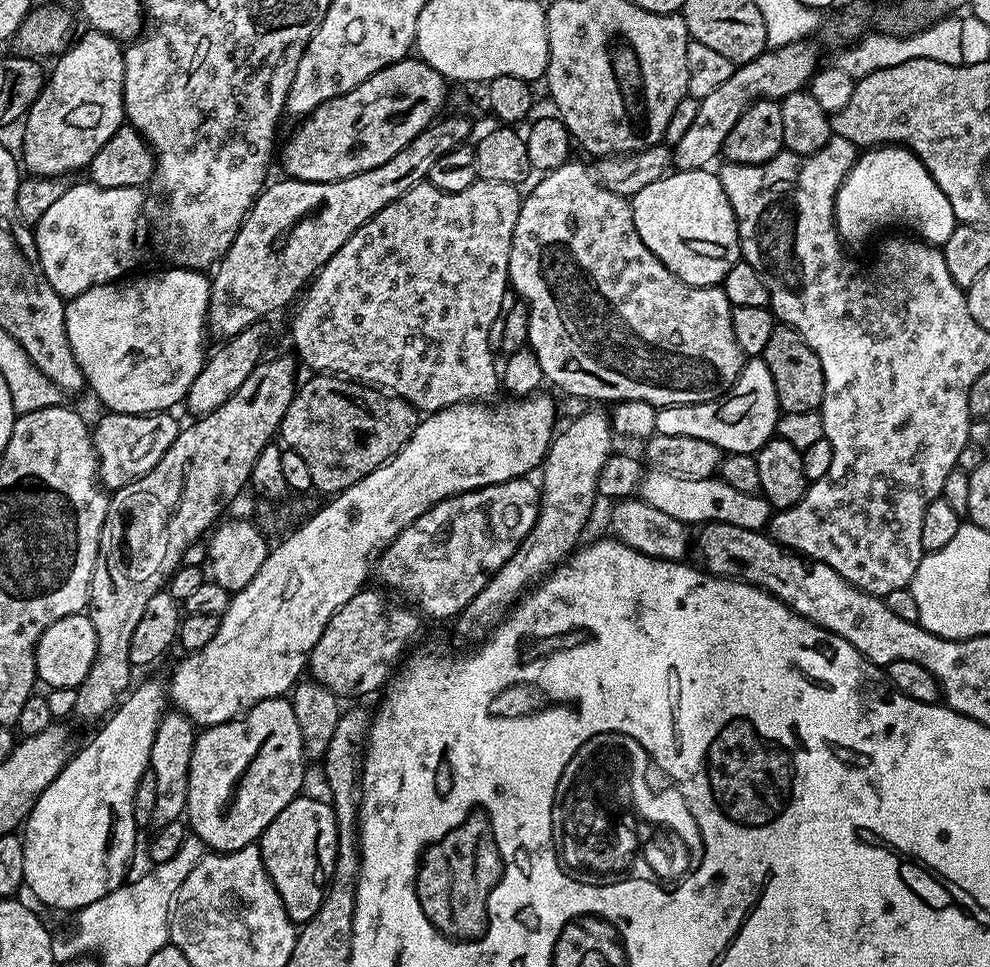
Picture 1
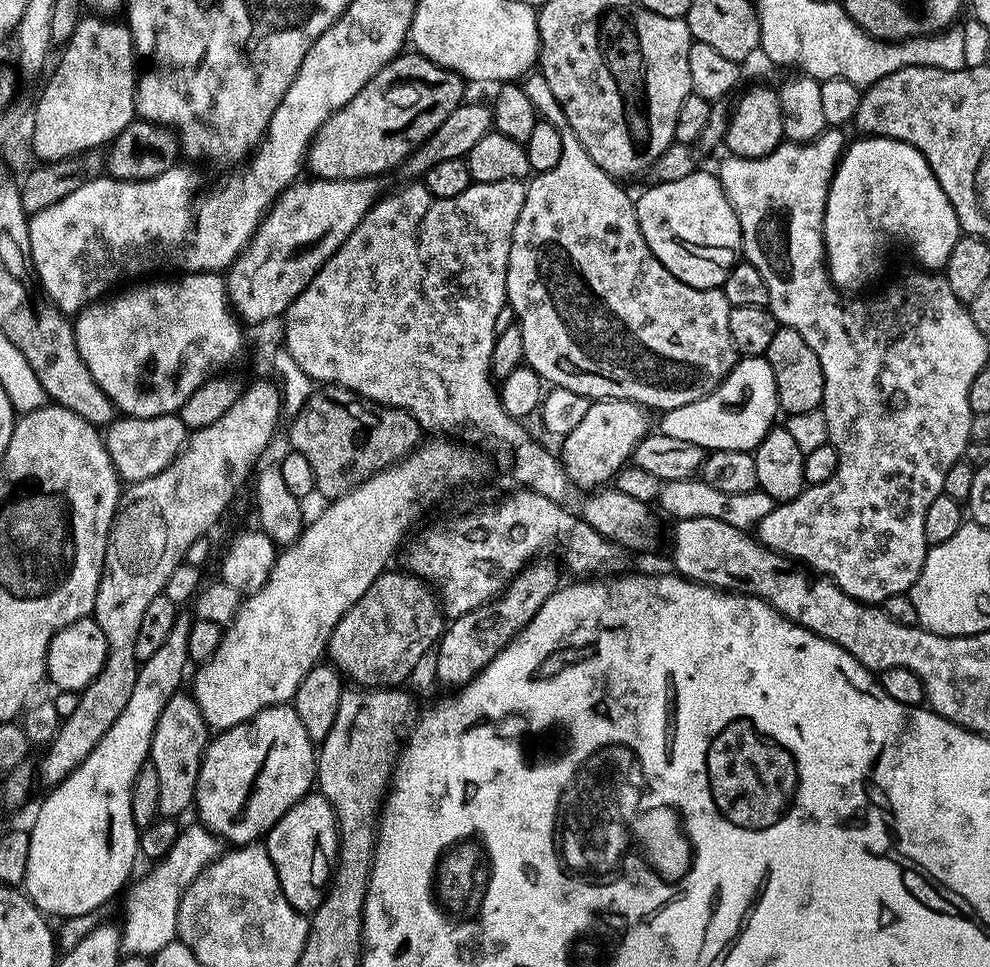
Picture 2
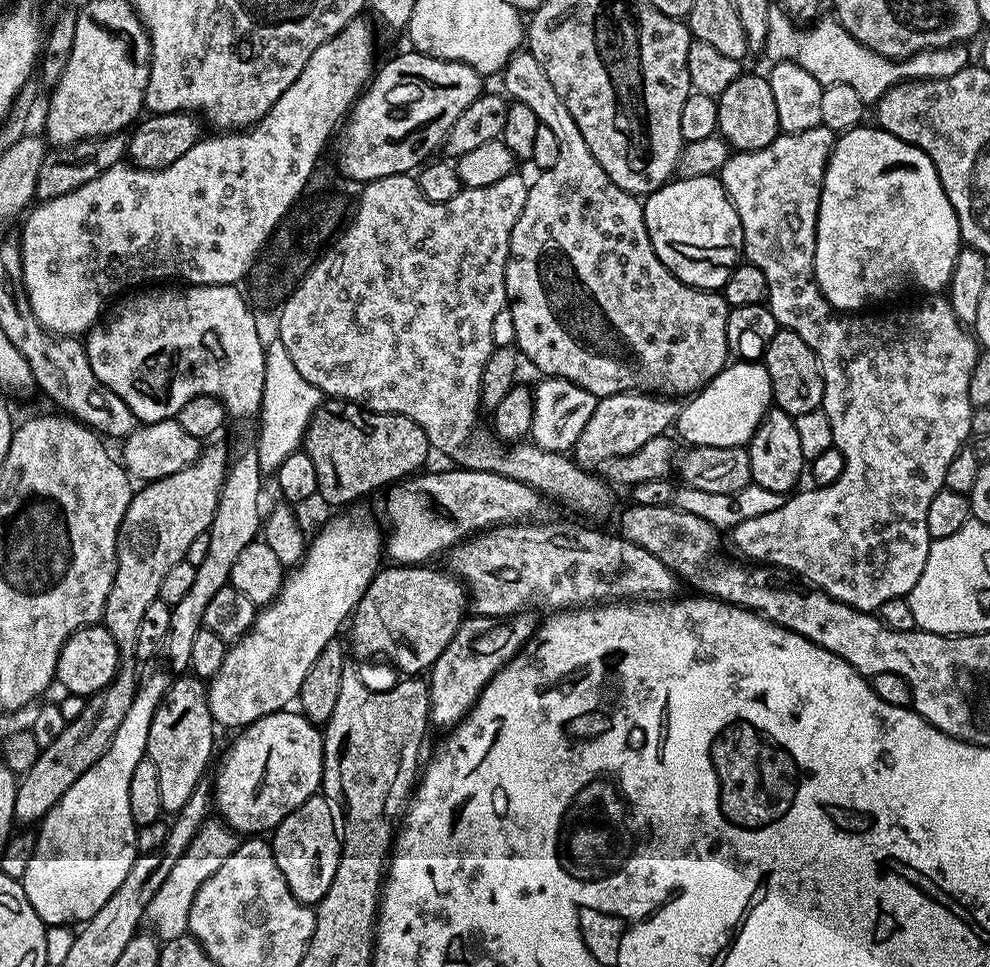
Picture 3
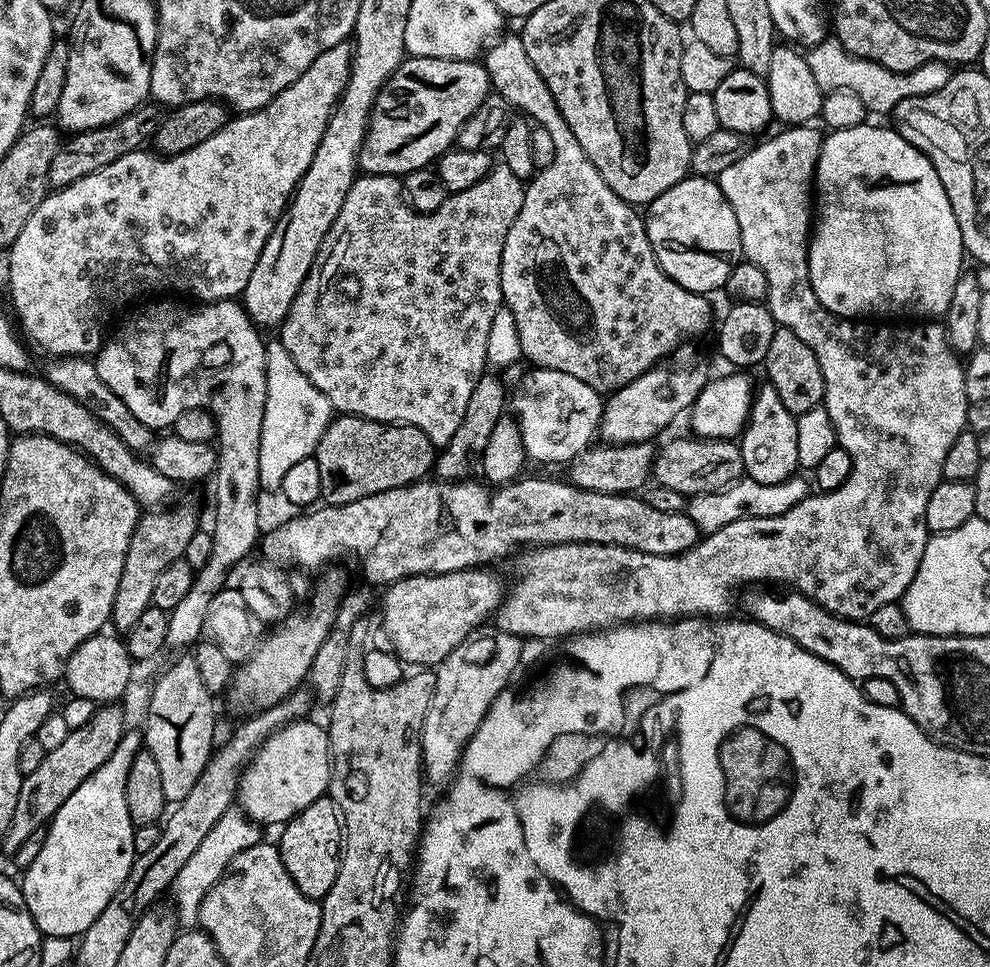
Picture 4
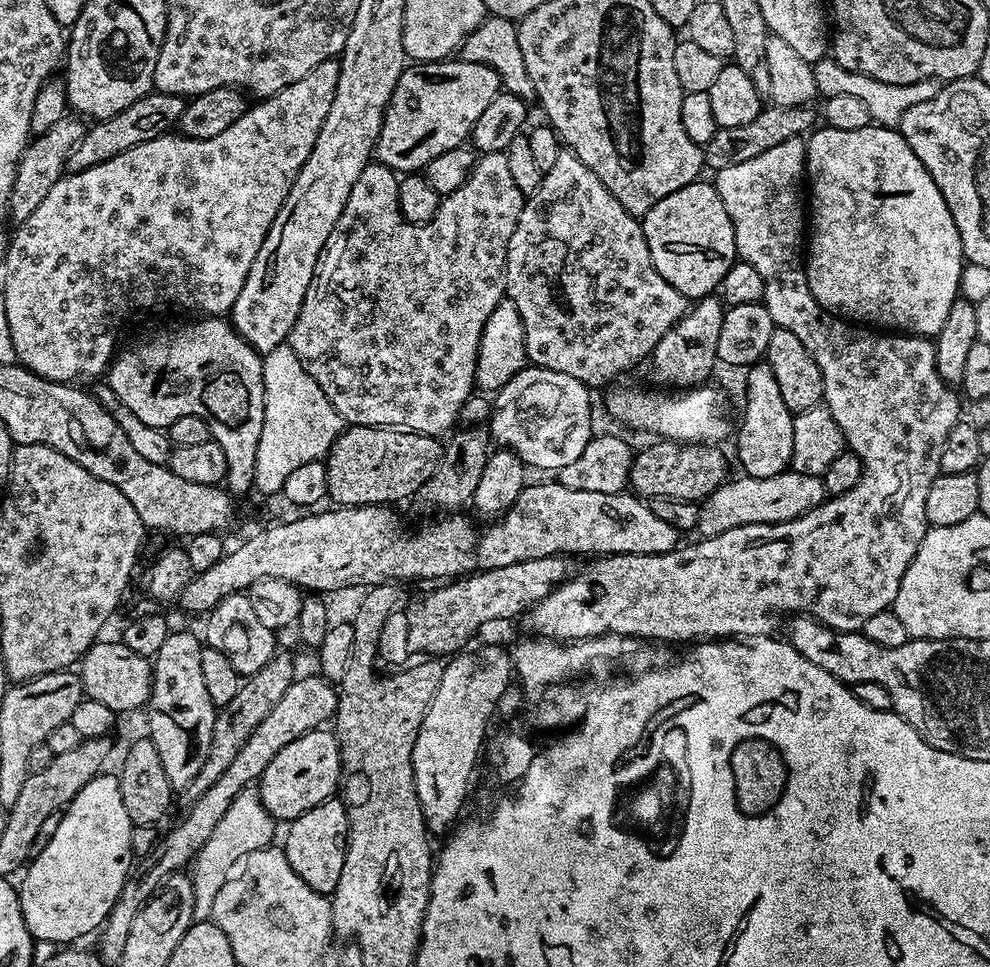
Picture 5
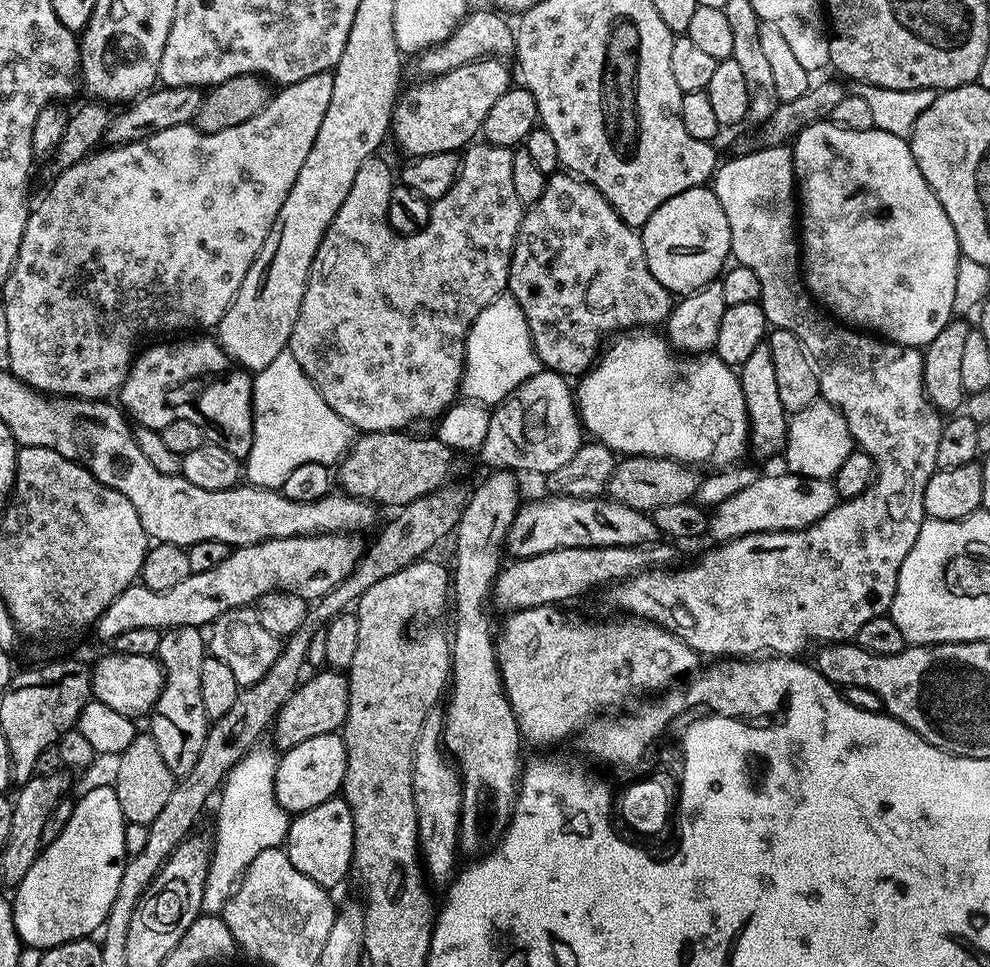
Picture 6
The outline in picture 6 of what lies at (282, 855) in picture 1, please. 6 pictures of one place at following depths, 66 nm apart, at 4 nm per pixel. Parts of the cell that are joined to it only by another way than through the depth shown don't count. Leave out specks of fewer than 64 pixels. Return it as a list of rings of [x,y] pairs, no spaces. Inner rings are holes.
[[[333,798],[299,813],[289,823],[286,851],[294,870],[302,870],[306,878],[314,878],[318,886],[332,890],[347,878],[352,868],[354,850],[354,818],[350,806],[342,798]]]

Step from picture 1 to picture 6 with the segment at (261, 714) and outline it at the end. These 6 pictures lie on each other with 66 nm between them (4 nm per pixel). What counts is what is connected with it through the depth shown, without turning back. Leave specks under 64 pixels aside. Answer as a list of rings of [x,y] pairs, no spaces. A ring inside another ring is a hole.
[[[331,732],[306,738],[298,746],[287,749],[276,765],[276,797],[289,814],[299,814],[322,802],[333,799],[344,787],[346,774],[346,746],[343,735]]]

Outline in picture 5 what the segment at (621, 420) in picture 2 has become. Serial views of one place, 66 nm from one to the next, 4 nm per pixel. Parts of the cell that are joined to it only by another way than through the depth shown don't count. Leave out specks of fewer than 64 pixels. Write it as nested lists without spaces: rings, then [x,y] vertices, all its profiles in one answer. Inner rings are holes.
[[[719,295],[704,296],[689,307],[677,324],[666,330],[650,357],[650,364],[656,367],[658,383],[669,384],[672,390],[687,390],[699,388],[707,381],[704,379],[718,368],[716,351],[725,311]]]

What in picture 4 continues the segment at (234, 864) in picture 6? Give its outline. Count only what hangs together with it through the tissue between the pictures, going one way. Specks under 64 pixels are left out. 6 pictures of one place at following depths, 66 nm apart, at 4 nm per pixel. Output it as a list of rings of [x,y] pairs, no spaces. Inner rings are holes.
[[[236,806],[229,808],[226,814],[222,814],[222,818],[218,818],[218,822],[214,822],[214,830],[206,834],[206,839],[198,845],[198,850],[194,850],[186,866],[178,870],[178,878],[174,878],[170,889],[170,900],[176,909],[176,919],[181,929],[192,930],[197,927],[202,900],[228,871],[230,862],[238,853],[261,843],[260,832],[261,825],[249,820]]]

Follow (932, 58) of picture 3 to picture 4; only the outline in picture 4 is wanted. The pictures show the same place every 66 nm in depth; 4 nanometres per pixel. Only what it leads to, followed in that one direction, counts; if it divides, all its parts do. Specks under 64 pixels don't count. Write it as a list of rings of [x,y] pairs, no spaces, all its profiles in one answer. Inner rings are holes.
[[[825,38],[821,44],[807,49],[808,65],[818,81],[818,86],[826,94],[834,90],[850,90],[850,94],[858,94],[867,106],[869,113],[884,112],[890,114],[902,102],[902,98],[914,98],[922,94],[934,94],[934,90],[942,90],[952,77],[953,69],[949,65],[935,60],[926,62],[909,72],[886,70],[878,62],[870,62],[866,58],[852,56],[835,38]]]

